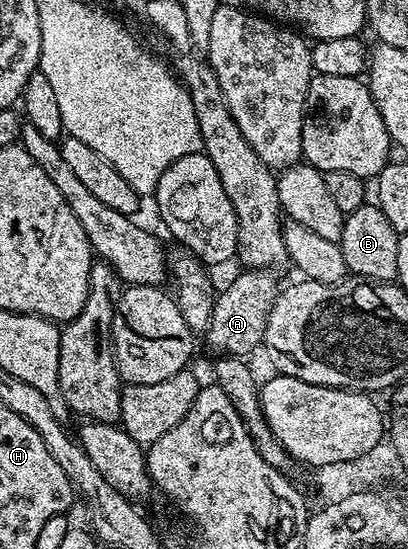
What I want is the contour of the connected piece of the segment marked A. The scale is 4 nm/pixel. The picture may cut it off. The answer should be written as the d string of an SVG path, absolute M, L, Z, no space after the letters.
M246 269L240 272L241 274L222 293L218 293L205 340L215 354L245 358L264 343L267 316L281 288L280 285L277 286L272 271Z

